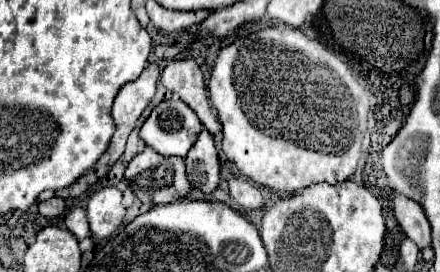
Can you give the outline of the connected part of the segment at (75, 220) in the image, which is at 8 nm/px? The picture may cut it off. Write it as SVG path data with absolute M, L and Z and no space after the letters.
M82 207L72 209L72 211L66 215L64 223L66 223L66 227L78 237L78 241L82 241L82 239L90 233L90 227L86 225L86 209L82 209Z

